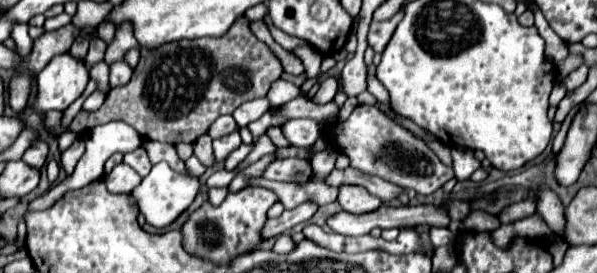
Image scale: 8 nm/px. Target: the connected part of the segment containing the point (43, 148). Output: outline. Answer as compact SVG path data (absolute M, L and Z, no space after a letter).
M35 140L23 154L23 162L29 164L31 168L39 168L39 172L45 164L45 158L47 158L47 144L40 140Z

